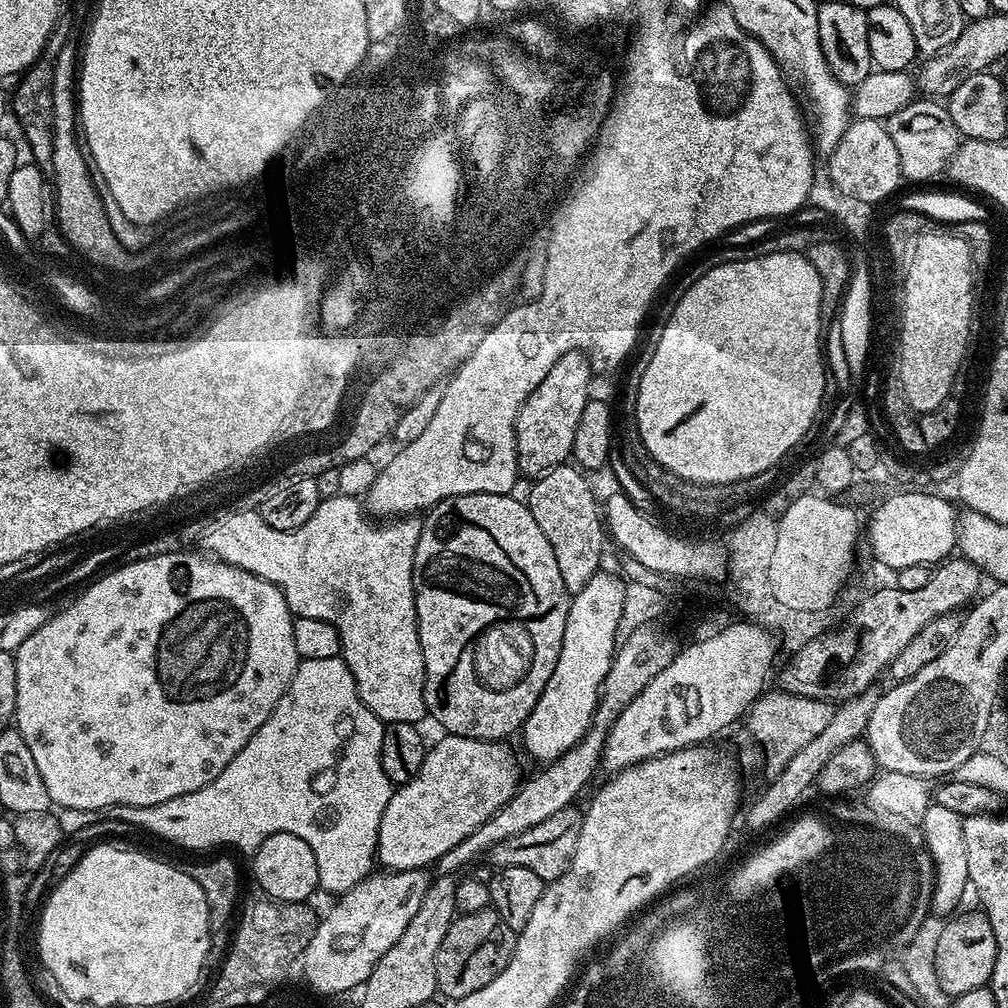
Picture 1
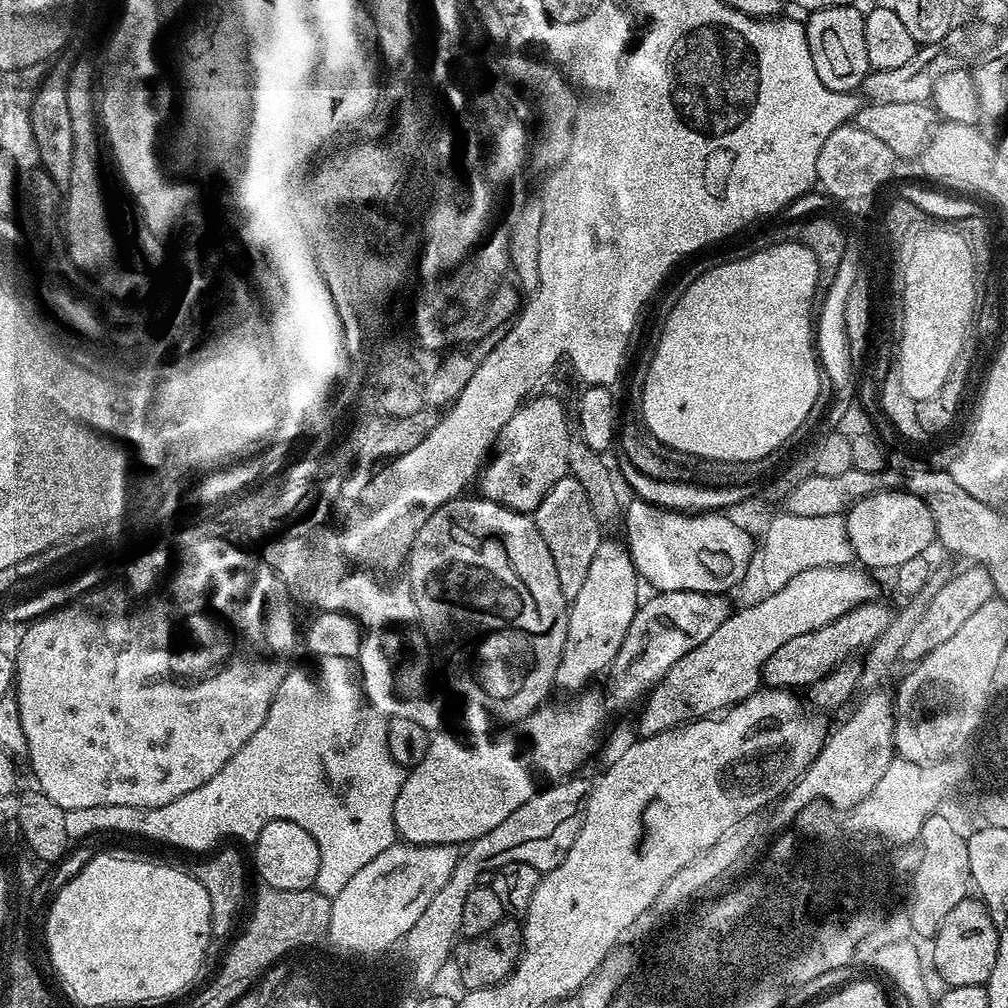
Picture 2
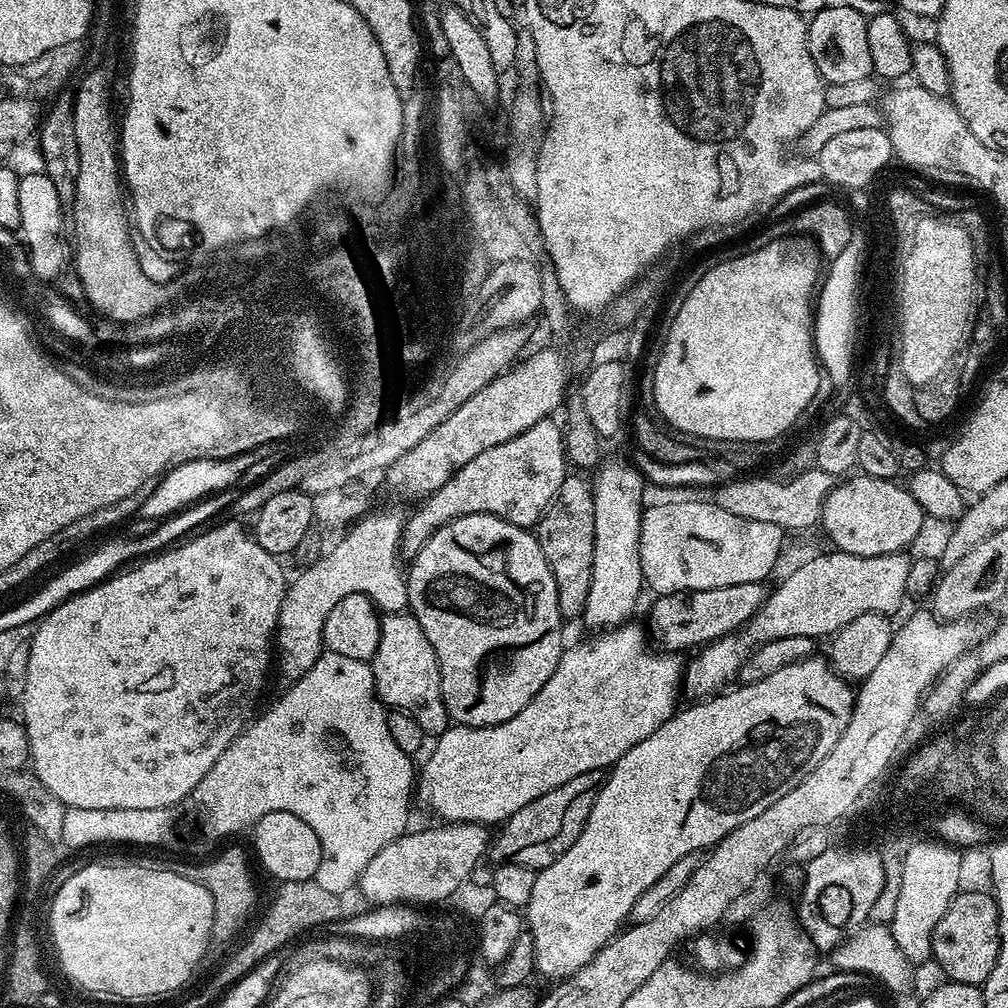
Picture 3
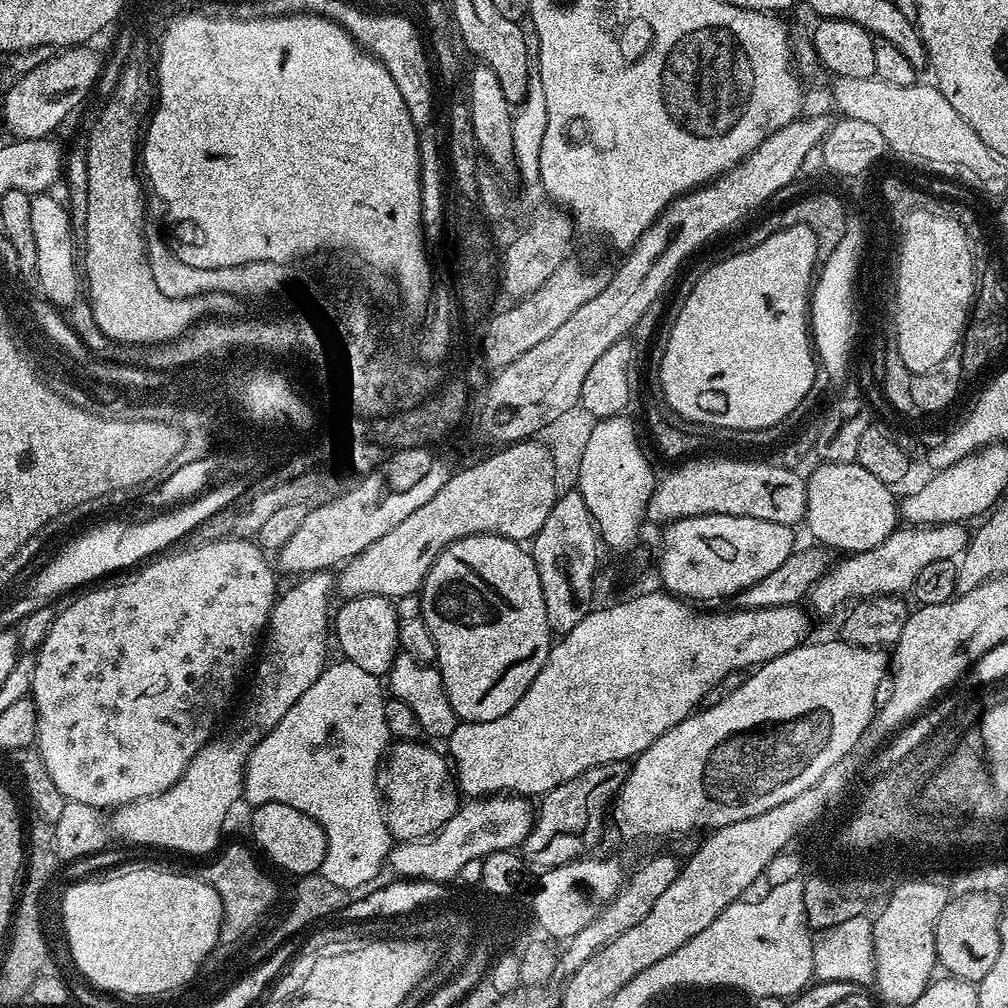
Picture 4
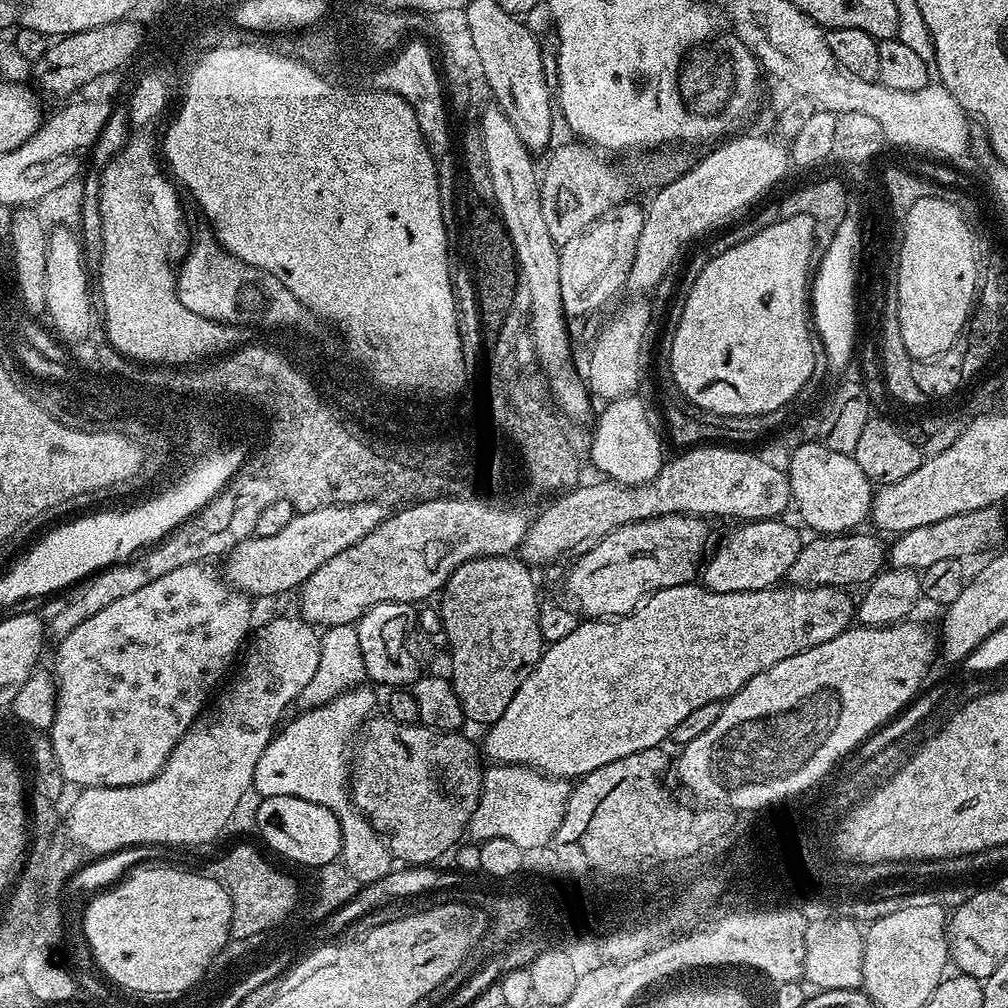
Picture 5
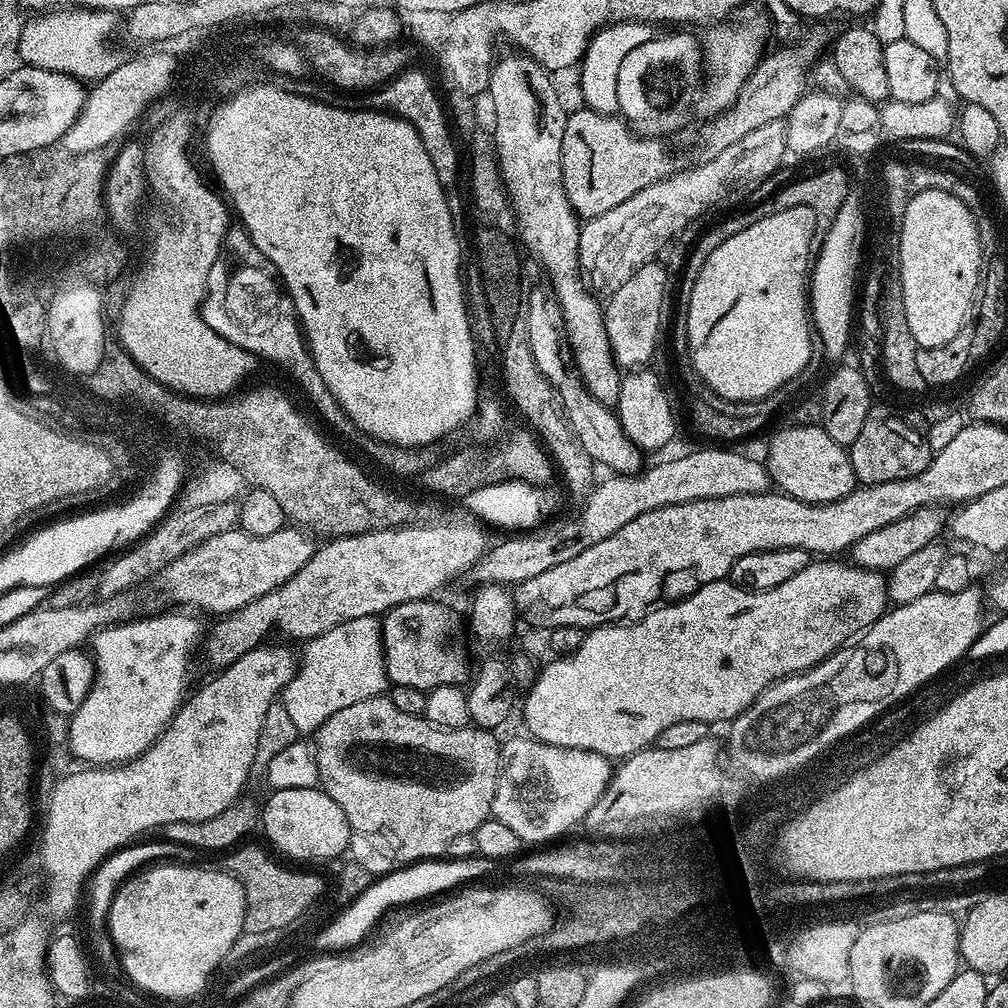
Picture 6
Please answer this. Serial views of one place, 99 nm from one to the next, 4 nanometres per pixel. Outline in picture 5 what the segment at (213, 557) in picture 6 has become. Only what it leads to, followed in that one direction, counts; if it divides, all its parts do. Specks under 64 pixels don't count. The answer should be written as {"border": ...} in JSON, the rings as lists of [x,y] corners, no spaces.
{"border":[[[376,502],[366,504],[331,504],[318,510],[296,512],[278,530],[278,534],[269,536],[253,535],[250,540],[235,544],[223,561],[225,579],[237,592],[256,596],[280,596],[283,592],[299,589],[301,584],[322,566],[334,554],[342,554],[354,542],[362,542],[370,530],[374,530],[384,521],[386,512]]]}

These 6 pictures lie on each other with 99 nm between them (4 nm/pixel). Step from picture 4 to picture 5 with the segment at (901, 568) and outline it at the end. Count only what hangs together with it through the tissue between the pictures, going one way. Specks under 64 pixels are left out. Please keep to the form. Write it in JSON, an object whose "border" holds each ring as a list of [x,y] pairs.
{"border":[[[993,506],[982,510],[970,510],[966,514],[954,514],[950,518],[942,518],[942,522],[930,522],[930,526],[918,526],[909,532],[899,533],[890,544],[890,564],[893,568],[911,568],[923,570],[934,566],[934,562],[943,562],[946,558],[963,558],[965,554],[988,552],[991,544],[996,544],[1004,536],[1004,520],[1000,517],[1001,509]]]}

